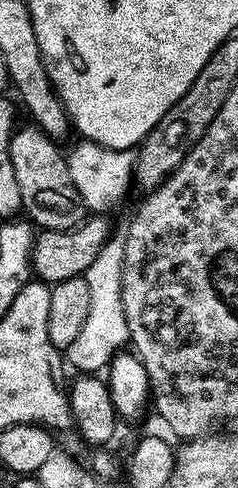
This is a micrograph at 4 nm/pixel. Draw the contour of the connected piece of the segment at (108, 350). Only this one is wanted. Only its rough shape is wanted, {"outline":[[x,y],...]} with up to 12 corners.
{"outline":[[115,233],[86,271],[89,317],[65,352],[102,372],[131,337],[121,301],[125,241]]}

